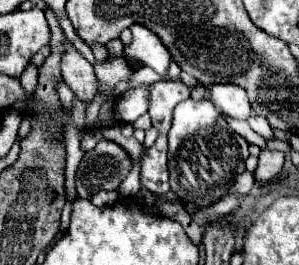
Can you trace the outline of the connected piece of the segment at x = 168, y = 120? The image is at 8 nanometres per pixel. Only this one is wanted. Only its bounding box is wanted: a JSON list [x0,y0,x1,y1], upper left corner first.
[148,80,190,132]

